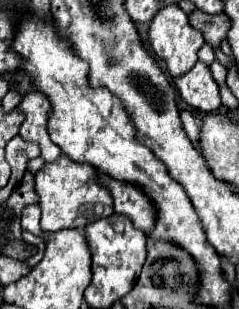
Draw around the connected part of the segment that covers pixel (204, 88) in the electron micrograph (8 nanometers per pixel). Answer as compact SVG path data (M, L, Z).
M201 61L189 73L177 77L175 87L179 89L183 101L195 109L211 113L221 107L219 85L215 83L211 69Z

